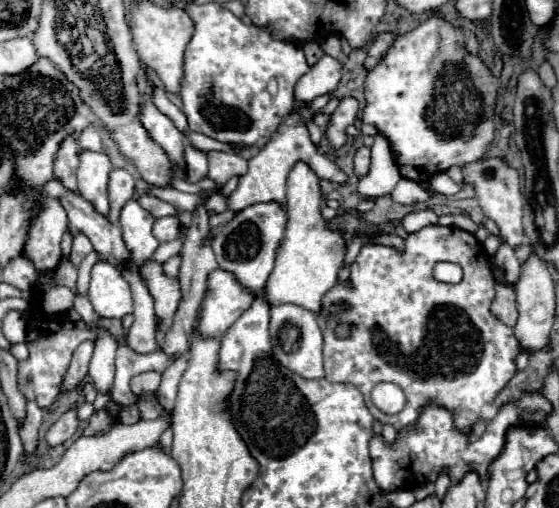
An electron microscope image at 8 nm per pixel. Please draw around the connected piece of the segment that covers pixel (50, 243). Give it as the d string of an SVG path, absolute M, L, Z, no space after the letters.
M43 196L41 212L31 222L29 238L23 250L35 268L43 274L47 270L57 268L61 260L61 236L67 230L67 214L61 204Z

